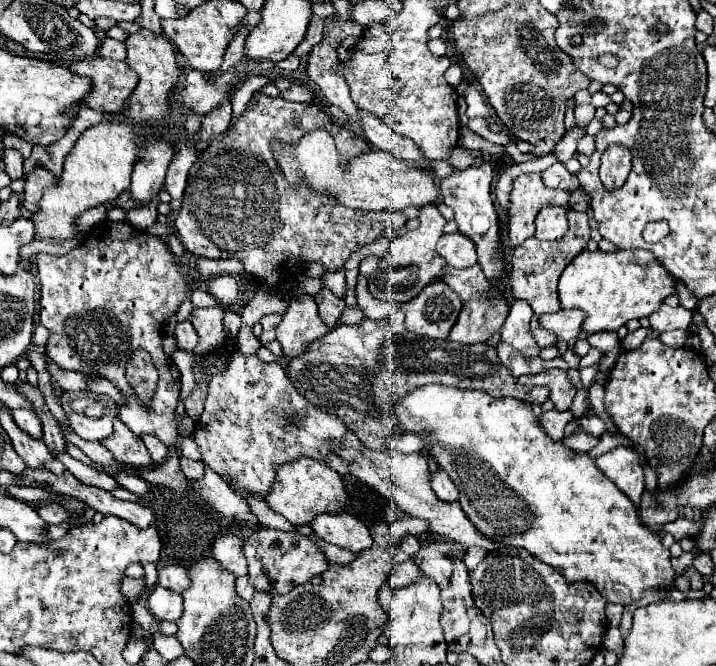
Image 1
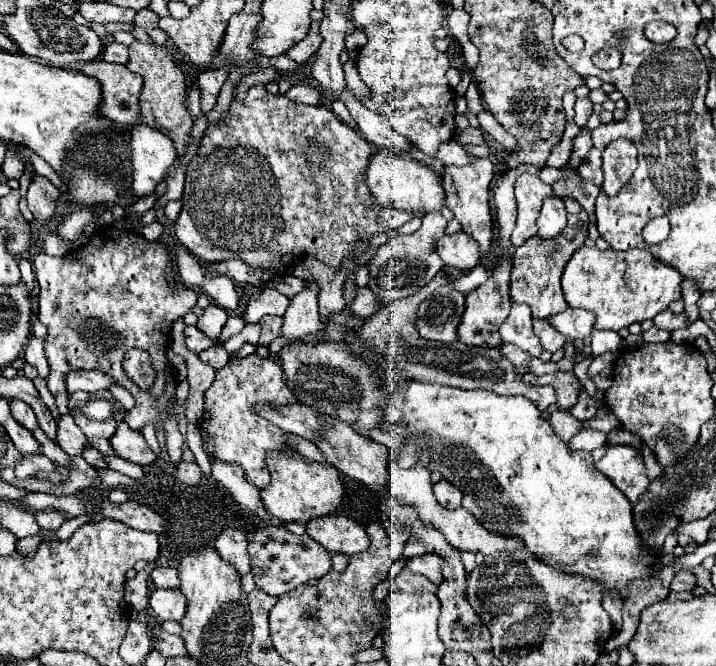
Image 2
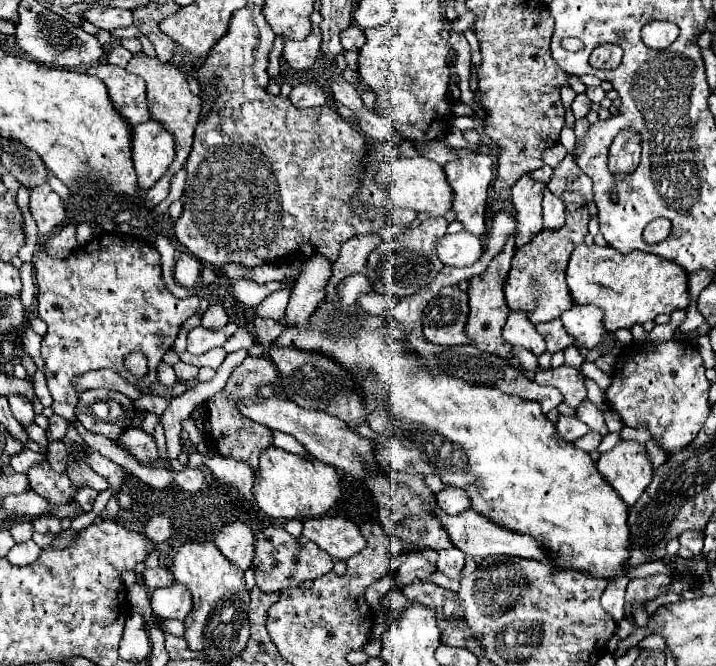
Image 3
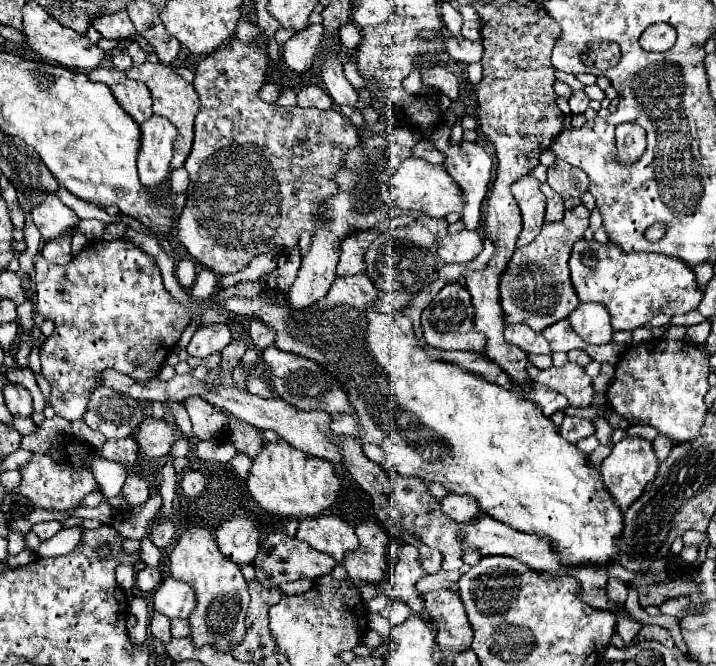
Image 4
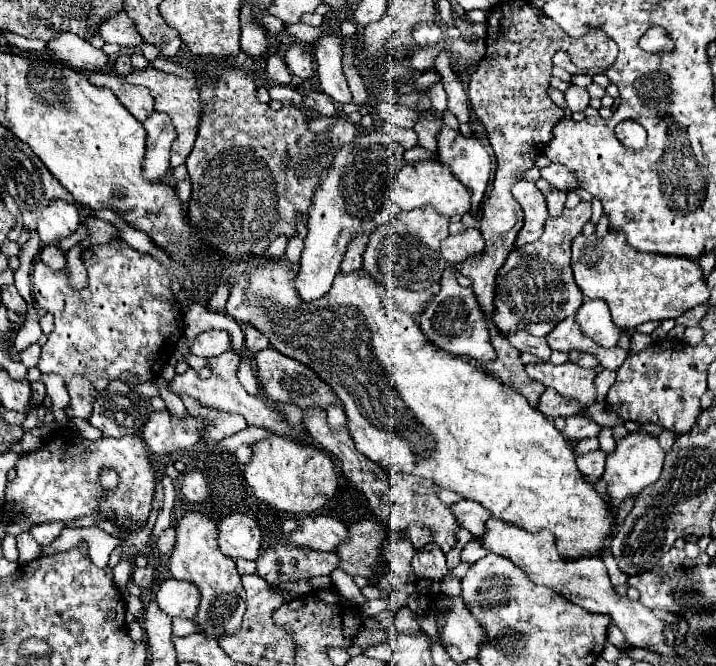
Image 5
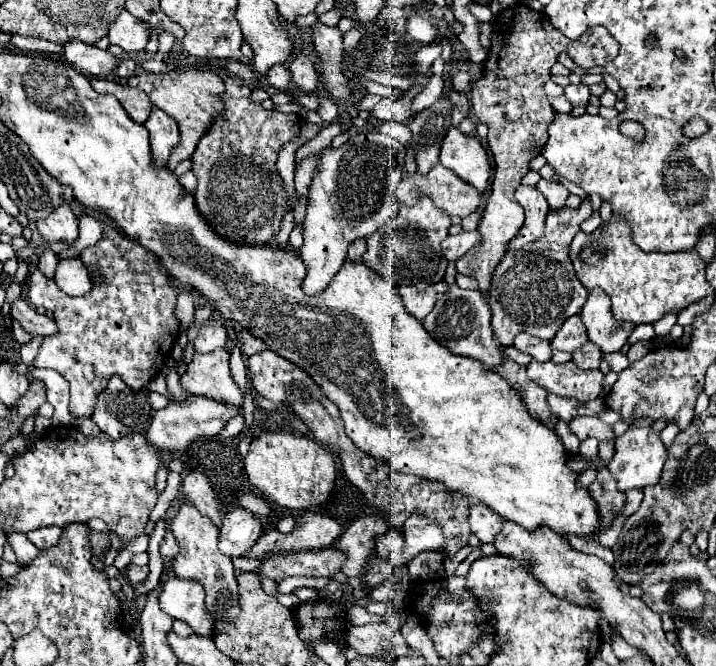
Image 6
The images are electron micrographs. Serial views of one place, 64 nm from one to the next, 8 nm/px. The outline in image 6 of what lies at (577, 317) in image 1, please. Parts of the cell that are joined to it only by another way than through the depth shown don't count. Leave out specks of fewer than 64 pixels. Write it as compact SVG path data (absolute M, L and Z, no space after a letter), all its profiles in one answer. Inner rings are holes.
M592 290L580 312L580 318L588 330L588 338L600 346L602 352L618 352L628 340L634 324L618 322L610 314L610 298L602 290Z

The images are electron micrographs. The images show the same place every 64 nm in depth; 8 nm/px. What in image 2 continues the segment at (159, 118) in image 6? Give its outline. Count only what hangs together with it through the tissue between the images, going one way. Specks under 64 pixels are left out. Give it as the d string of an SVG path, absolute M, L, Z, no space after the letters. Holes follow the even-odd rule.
M136 126L132 132L132 190L138 198L148 196L162 182L164 172L176 160L170 136L150 126Z

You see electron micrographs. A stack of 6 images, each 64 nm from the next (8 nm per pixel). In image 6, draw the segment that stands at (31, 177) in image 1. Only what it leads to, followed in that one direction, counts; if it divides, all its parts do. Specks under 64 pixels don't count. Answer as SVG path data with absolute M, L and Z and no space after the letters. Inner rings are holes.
M60 204L48 218L36 224L40 236L48 242L68 242L72 244L78 236L78 218L70 204Z

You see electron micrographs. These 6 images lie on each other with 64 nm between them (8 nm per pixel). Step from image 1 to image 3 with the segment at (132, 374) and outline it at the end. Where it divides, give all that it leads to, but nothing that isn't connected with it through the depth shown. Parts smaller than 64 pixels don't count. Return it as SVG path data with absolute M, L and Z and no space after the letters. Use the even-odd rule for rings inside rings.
M132 352L132 354L126 354L126 360L124 360L124 368L134 374L136 378L144 378L148 374L148 360L144 354L138 354L138 352Z

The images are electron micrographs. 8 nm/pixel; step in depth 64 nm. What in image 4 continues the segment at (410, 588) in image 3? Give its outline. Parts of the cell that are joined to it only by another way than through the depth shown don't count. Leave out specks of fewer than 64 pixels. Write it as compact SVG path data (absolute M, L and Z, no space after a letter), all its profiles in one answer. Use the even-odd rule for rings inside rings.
M432 590L432 592L422 594L422 598L426 602L424 610L434 618L434 622L438 626L438 644L440 644L440 648L452 648L452 650L470 648L470 644L472 644L472 628L468 624L468 618L466 618L466 612L464 612L460 596L456 592L452 592L452 590Z

